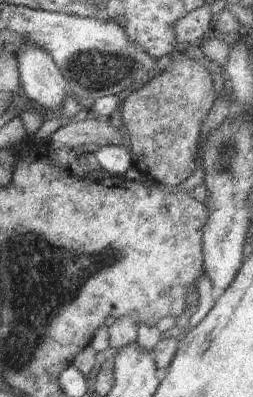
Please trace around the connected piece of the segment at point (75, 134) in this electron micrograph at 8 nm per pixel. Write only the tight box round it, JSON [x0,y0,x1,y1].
[49,115,124,150]

